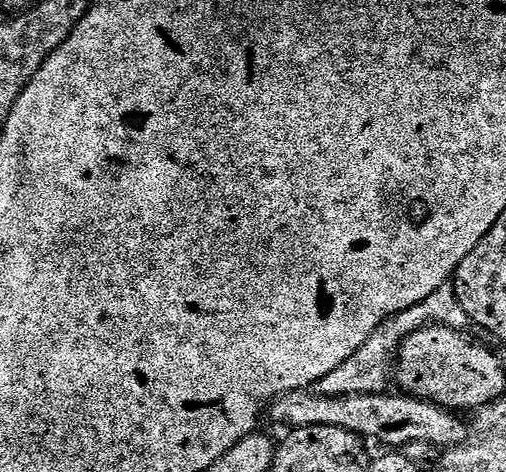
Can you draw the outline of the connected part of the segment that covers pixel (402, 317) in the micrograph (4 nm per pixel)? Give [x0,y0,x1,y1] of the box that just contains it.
[317,284,472,397]

